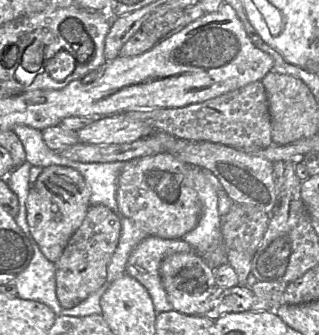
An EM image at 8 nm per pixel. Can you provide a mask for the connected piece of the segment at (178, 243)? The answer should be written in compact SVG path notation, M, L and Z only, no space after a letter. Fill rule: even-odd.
M147 236L134 247L128 257L126 273L147 289L157 313L174 310L162 284L160 266L165 257L180 252L195 250L183 239Z

